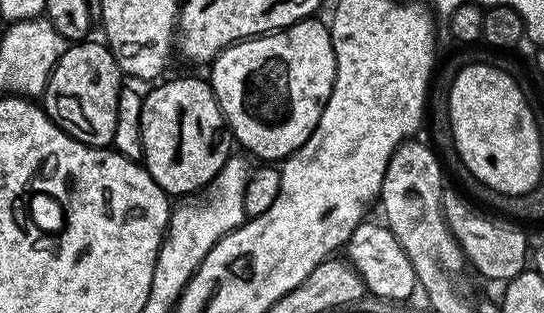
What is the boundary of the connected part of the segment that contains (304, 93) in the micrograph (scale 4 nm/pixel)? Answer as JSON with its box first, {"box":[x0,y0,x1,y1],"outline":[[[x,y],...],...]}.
{"box":[208,17,336,160],"outline":[[[314,17],[301,19],[299,23],[293,23],[282,31],[271,31],[269,35],[256,35],[253,39],[234,43],[220,52],[209,68],[208,82],[218,98],[226,126],[237,146],[239,143],[240,146],[247,147],[242,149],[249,152],[255,160],[286,160],[292,152],[300,149],[300,145],[304,145],[304,141],[308,141],[320,121],[320,113],[334,88],[336,57],[329,26],[325,22],[317,23],[316,20]]]}

